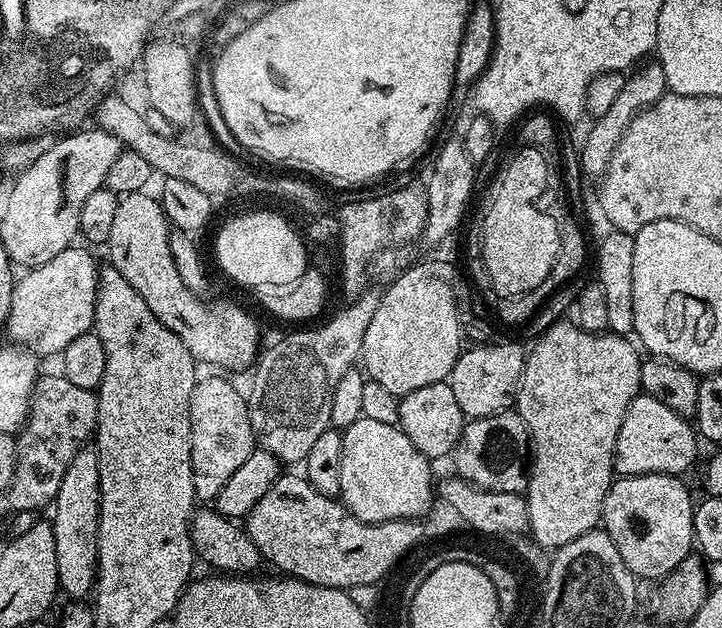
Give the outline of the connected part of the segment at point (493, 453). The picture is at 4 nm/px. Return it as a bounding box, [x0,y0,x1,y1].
[450,410,530,492]

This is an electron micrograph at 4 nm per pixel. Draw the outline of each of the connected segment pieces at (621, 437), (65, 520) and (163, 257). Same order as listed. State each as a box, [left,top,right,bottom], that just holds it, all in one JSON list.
[[614,394,698,477],[50,446,100,598],[106,191,262,372]]

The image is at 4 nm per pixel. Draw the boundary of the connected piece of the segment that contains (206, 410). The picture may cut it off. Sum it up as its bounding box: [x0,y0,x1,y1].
[190,375,254,502]

